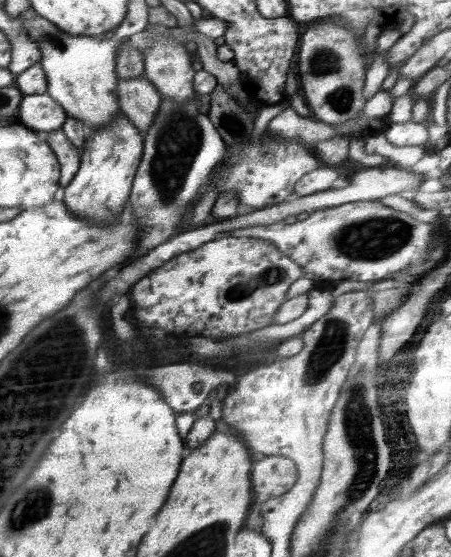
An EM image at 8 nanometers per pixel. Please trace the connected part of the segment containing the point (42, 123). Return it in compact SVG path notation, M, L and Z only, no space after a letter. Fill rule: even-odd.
M47 92L25 94L20 101L16 121L37 133L59 130L68 121L68 114Z

